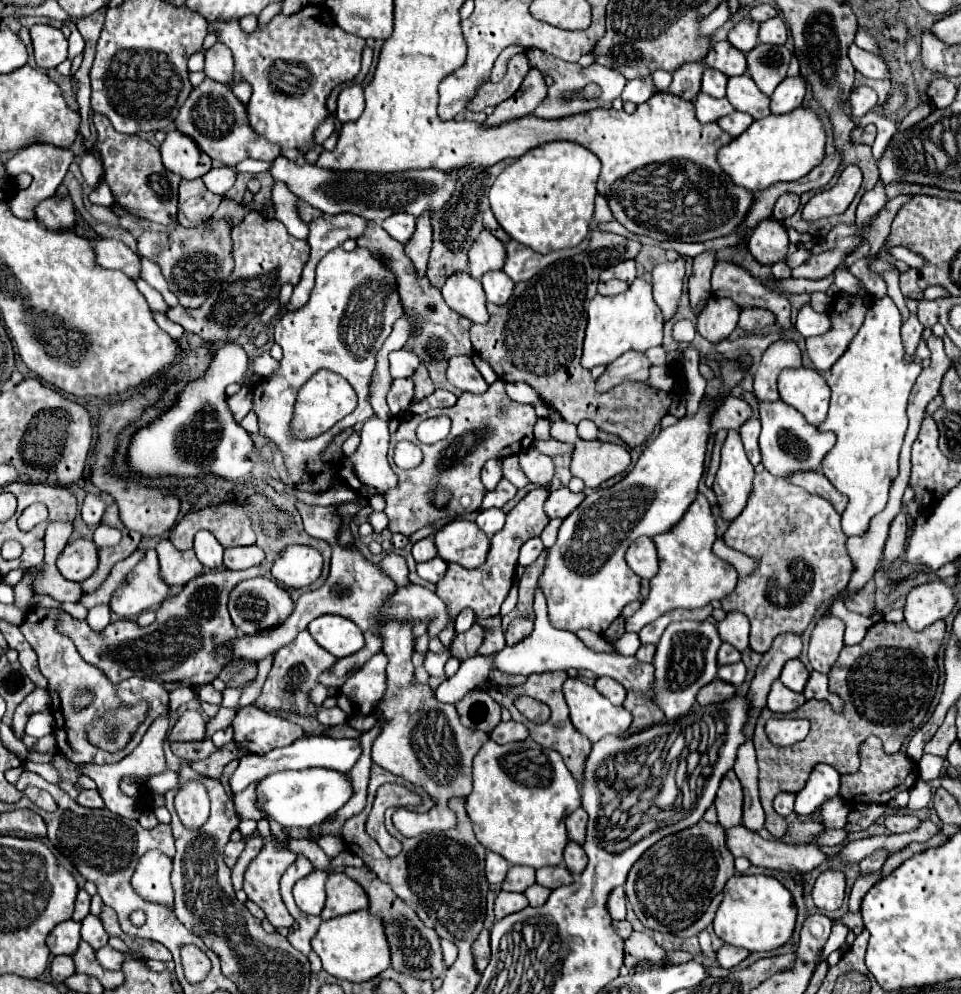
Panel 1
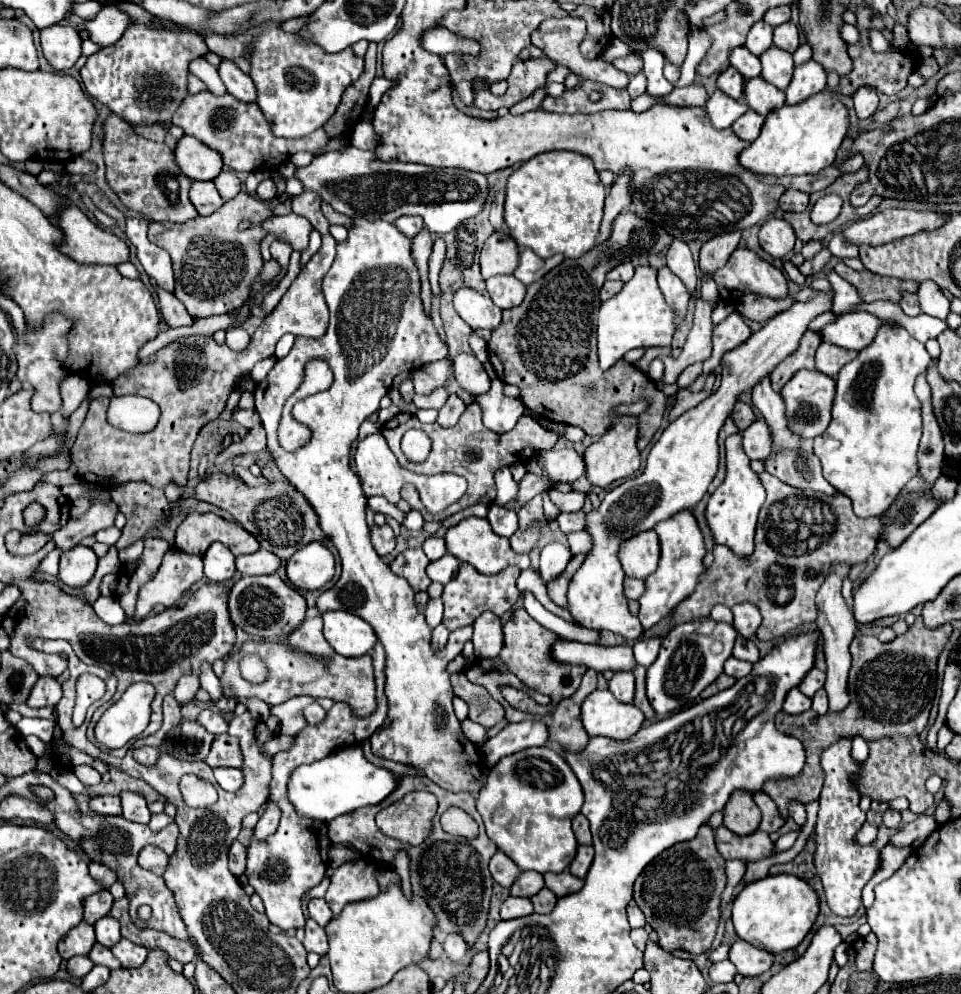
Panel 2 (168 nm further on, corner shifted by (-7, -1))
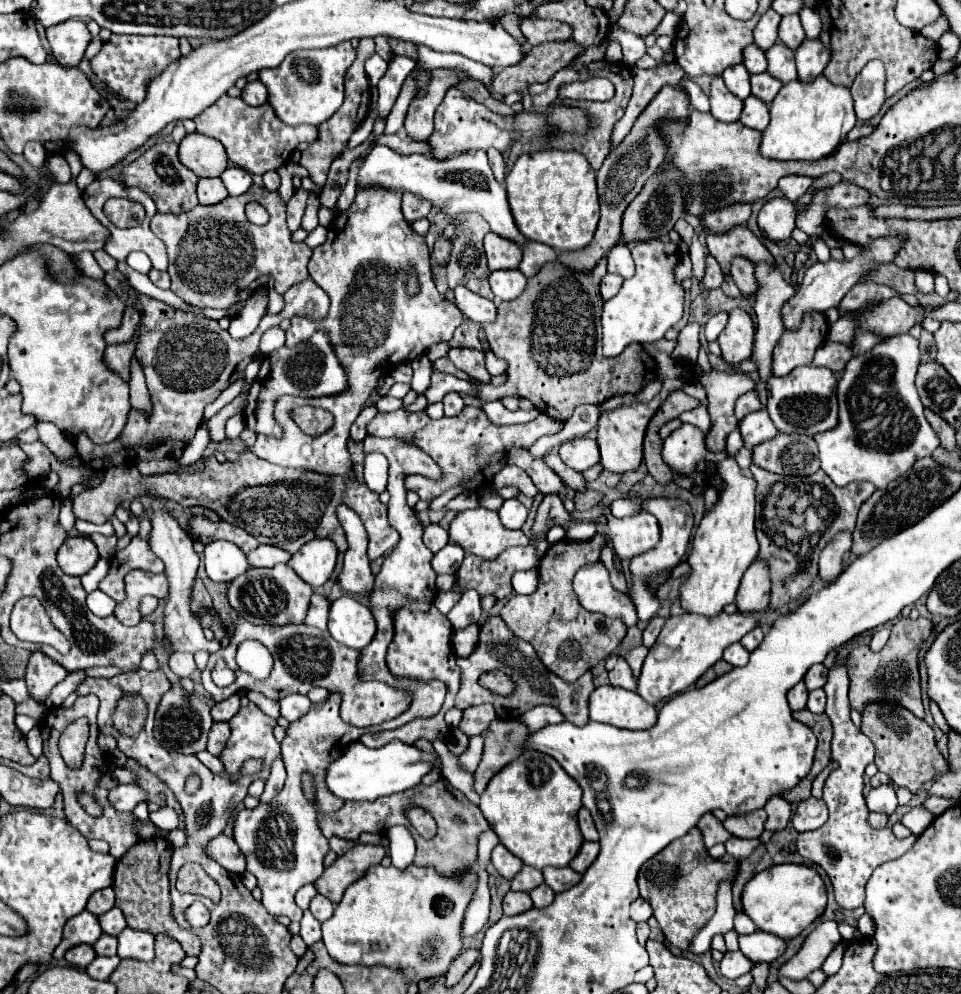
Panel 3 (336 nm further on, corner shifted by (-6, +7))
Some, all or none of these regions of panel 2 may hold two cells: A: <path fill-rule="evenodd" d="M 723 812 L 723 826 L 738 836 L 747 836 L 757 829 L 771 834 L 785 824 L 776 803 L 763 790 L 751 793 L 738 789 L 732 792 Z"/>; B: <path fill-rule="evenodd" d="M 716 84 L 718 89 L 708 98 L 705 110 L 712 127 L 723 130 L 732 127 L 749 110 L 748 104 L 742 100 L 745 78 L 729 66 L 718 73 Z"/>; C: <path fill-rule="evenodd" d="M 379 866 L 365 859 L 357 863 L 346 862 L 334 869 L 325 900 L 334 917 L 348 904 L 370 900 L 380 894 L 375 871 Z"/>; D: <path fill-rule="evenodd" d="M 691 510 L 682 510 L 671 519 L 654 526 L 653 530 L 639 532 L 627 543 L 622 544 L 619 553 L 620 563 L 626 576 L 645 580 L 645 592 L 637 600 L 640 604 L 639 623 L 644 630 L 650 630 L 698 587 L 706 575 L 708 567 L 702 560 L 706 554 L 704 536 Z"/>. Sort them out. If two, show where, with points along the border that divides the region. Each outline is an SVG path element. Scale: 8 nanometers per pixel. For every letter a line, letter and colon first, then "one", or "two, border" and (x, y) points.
A: two, border (753, 793), (753, 801), (760, 813), (758, 828)
B: two, border (717, 90), (720, 89), (734, 99), (741, 100)
C: one
D: two, border (653, 528), (659, 541), (659, 561), (653, 572), (644, 579)

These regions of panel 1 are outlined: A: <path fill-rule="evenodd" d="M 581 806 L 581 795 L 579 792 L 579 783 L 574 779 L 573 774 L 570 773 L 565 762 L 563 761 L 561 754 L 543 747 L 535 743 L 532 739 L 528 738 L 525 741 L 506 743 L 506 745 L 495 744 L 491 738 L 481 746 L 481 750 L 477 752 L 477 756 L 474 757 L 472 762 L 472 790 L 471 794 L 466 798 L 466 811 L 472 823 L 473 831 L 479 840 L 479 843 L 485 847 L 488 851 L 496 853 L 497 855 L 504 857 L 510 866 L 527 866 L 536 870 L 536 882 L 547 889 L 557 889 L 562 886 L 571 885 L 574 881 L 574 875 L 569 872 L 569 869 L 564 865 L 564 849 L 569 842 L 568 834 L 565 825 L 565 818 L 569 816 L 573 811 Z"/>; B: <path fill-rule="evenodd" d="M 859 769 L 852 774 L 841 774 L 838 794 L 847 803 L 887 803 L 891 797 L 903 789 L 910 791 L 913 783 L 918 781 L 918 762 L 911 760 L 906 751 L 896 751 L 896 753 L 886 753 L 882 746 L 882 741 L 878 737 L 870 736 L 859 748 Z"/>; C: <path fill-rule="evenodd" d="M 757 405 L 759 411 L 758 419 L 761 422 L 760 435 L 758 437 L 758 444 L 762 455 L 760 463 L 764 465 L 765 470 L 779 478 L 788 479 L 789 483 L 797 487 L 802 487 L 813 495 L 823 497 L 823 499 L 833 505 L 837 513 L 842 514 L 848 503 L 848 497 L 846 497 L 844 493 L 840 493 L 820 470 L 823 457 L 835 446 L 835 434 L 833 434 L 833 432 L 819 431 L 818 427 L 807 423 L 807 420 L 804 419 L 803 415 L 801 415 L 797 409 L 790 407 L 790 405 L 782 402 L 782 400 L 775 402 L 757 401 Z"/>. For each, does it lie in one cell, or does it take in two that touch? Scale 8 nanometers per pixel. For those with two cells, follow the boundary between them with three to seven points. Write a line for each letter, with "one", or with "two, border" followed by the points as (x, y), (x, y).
A: two, border (562, 863), (541, 866), (535, 869)
B: one
C: two, border (819, 470), (799, 470), (787, 478)

